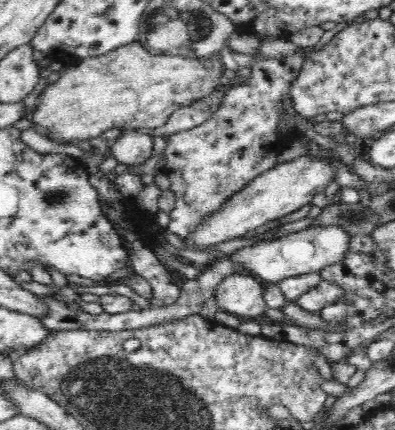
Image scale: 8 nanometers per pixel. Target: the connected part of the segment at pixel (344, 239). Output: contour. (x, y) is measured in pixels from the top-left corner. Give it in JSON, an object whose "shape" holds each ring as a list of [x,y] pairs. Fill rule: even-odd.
{"shape":[[[310,226],[303,230],[286,234],[277,241],[263,241],[251,247],[243,247],[231,253],[231,260],[243,266],[243,273],[253,275],[265,283],[276,283],[296,275],[319,272],[345,259],[349,251],[349,235],[337,226]]]}

